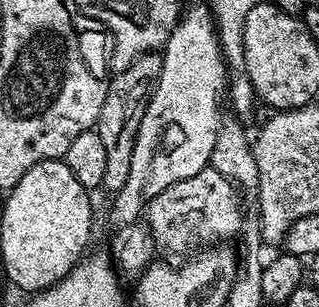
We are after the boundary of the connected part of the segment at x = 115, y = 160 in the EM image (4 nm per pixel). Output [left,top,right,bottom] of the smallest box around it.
[96,53,161,193]

